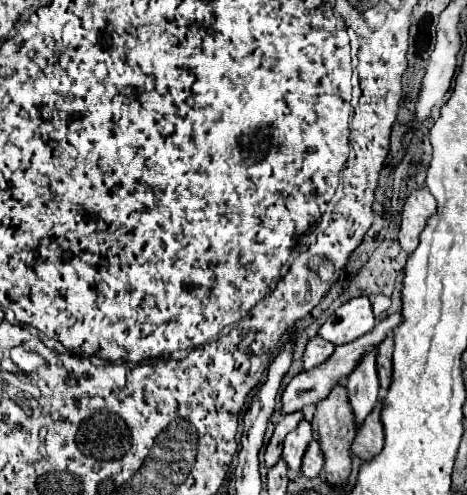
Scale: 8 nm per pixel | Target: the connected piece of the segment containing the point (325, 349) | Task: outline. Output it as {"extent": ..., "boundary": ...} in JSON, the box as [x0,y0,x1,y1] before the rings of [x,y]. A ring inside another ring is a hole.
{"extent":[304,336,334,370],"boundary":[[[314,336],[304,350],[304,370],[312,370],[314,366],[326,362],[332,354],[334,354],[334,344],[322,340],[320,336]]]}

